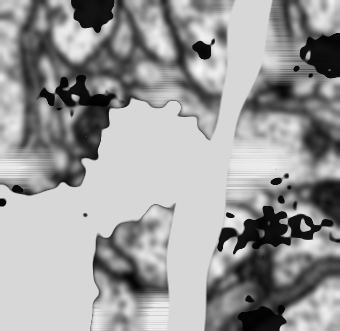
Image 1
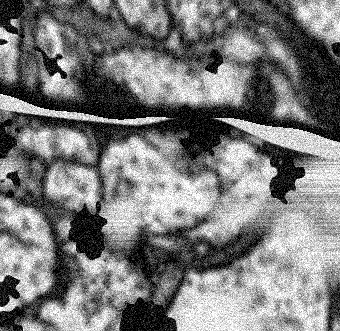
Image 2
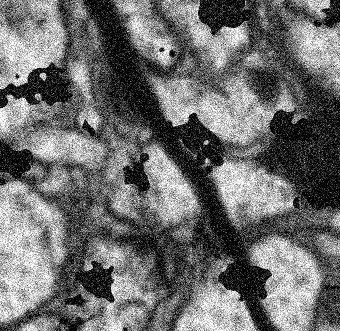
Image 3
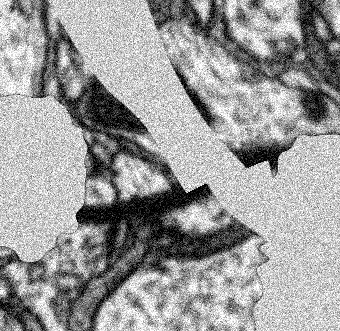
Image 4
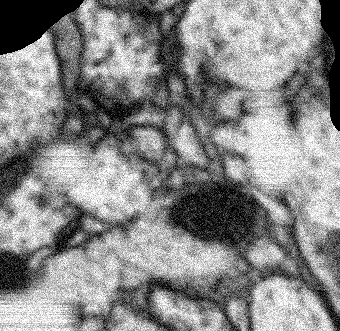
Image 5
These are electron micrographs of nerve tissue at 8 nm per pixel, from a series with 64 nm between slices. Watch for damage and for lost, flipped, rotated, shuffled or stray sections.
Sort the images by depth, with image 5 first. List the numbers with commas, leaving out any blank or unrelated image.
5, 3, 4, 2, 1

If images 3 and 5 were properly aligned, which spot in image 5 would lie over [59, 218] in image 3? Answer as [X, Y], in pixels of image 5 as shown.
[211, 71]

